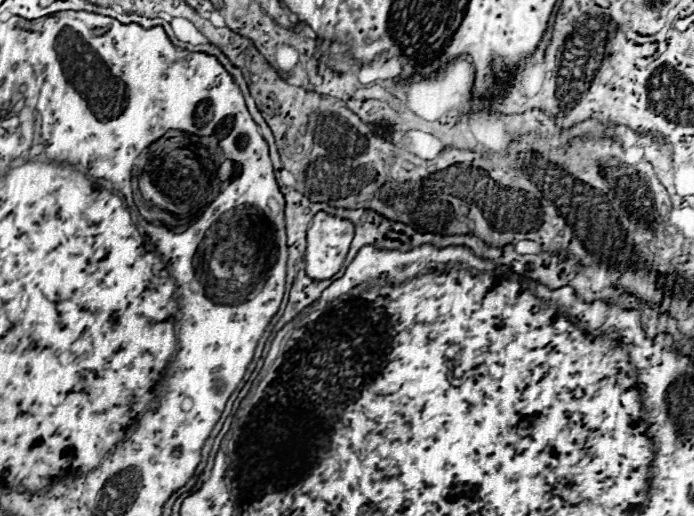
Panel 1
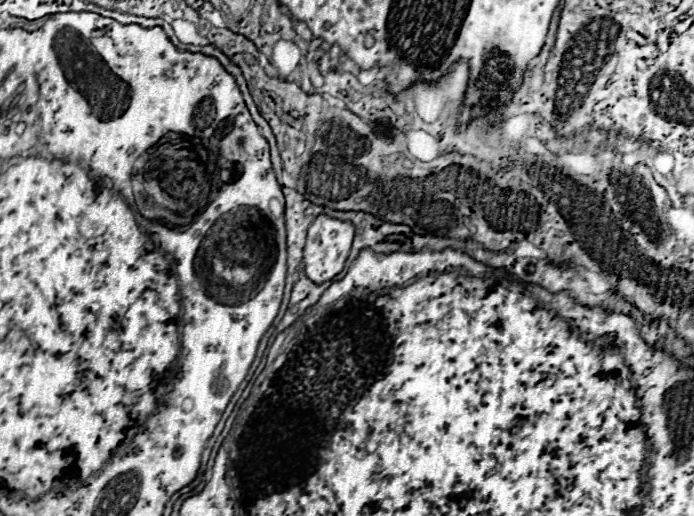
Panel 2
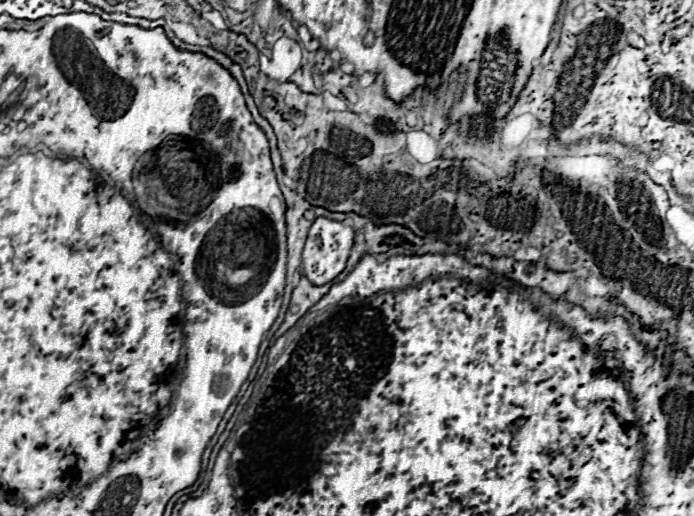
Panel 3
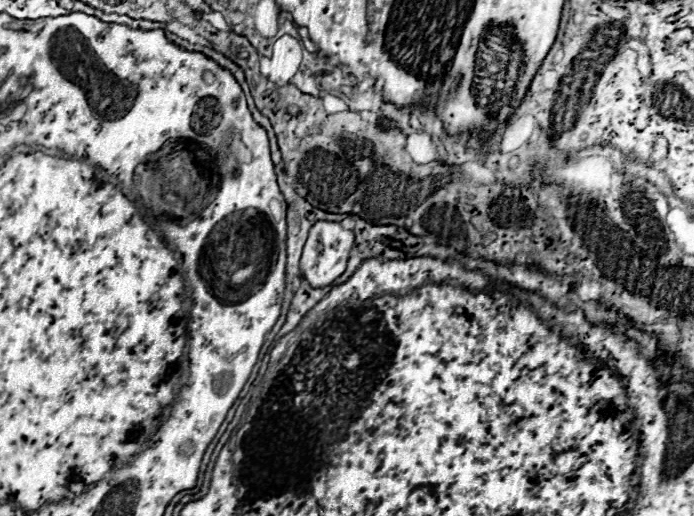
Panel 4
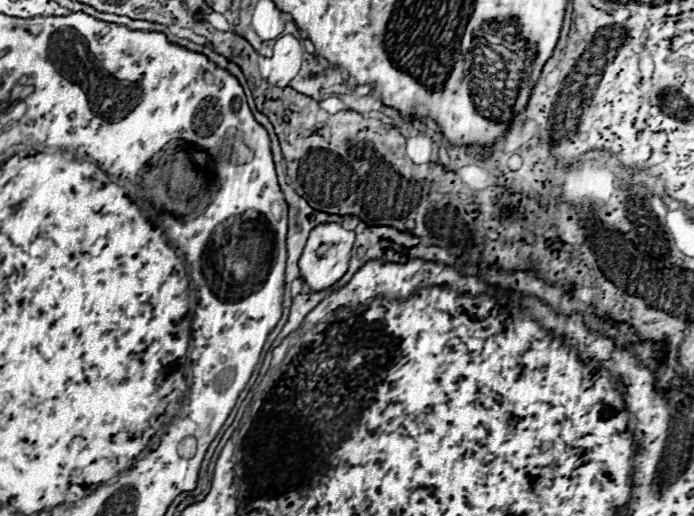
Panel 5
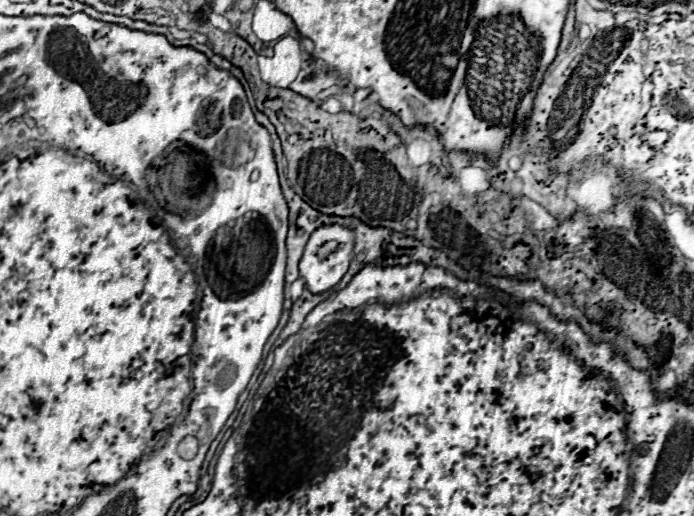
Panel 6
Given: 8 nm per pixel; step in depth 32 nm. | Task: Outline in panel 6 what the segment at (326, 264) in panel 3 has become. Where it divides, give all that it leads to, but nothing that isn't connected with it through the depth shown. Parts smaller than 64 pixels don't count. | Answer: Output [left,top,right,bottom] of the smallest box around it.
[300,224,354,292]

